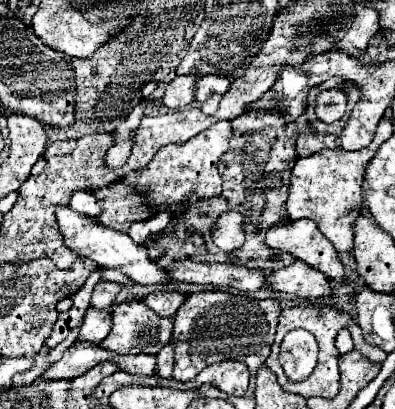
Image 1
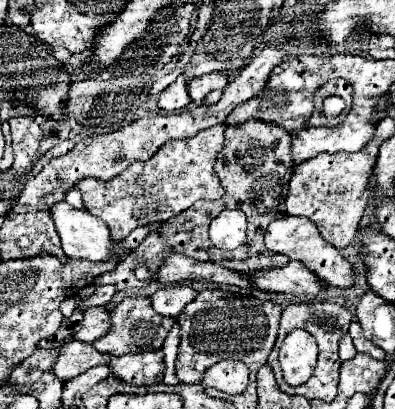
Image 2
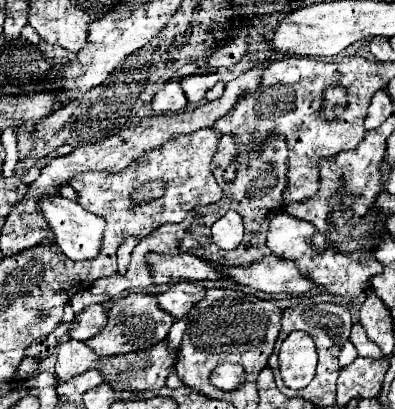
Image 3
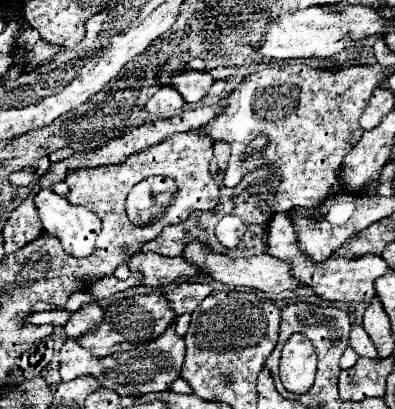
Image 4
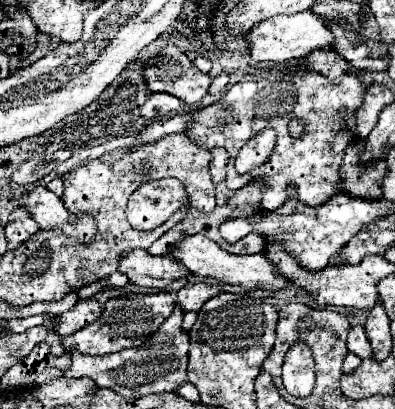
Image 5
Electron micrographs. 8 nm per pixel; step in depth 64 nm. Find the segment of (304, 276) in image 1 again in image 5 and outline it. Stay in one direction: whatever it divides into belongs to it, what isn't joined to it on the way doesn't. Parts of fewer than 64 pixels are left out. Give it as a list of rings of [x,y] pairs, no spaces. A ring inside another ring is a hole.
[[[190,236],[172,252],[172,258],[180,260],[192,274],[208,276],[214,280],[220,280],[224,284],[236,284],[236,286],[246,286],[246,288],[262,288],[268,292],[278,292],[288,286],[292,286],[290,280],[286,280],[282,274],[276,272],[276,266],[266,258],[266,254],[250,254],[250,256],[236,256],[224,252],[216,242],[208,240],[206,236]]]

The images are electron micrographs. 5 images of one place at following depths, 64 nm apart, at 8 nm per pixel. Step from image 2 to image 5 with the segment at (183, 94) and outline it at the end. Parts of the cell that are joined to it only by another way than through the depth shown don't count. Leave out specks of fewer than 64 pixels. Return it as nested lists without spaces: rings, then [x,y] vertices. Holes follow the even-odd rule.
[[[156,92],[150,94],[148,100],[142,106],[142,116],[146,118],[164,118],[170,116],[172,112],[180,110],[184,106],[184,102],[180,102],[180,98],[168,94],[168,92]]]

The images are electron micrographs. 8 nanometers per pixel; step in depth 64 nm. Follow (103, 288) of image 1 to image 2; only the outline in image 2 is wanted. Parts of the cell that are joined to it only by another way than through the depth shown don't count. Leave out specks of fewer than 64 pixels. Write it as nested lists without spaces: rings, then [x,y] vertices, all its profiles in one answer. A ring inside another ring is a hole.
[[[98,286],[96,292],[82,302],[82,308],[94,308],[94,306],[106,306],[112,296],[116,294],[116,288],[114,286]]]

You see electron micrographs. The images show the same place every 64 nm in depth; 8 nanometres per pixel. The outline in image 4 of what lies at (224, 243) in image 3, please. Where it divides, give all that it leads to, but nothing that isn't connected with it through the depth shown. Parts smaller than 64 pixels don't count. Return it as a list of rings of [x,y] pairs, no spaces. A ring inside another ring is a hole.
[[[234,214],[224,216],[224,218],[218,222],[218,226],[216,226],[216,238],[218,238],[218,242],[220,242],[222,246],[226,246],[226,248],[236,248],[238,242],[242,240],[244,232],[246,232],[244,222],[242,222],[238,216],[234,216]]]

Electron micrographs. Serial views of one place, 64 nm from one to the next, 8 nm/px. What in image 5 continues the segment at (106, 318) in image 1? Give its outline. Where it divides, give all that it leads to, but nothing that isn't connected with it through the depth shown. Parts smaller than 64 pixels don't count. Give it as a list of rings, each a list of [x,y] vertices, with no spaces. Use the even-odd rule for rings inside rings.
[[[96,298],[78,300],[78,304],[70,312],[64,312],[58,316],[58,322],[54,328],[60,336],[70,336],[70,334],[86,328],[88,324],[96,322],[100,316],[102,316],[102,308]]]

